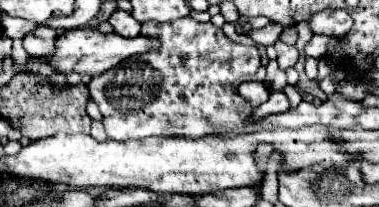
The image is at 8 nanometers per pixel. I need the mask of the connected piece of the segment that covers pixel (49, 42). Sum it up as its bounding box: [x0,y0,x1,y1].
[24,27,58,57]

